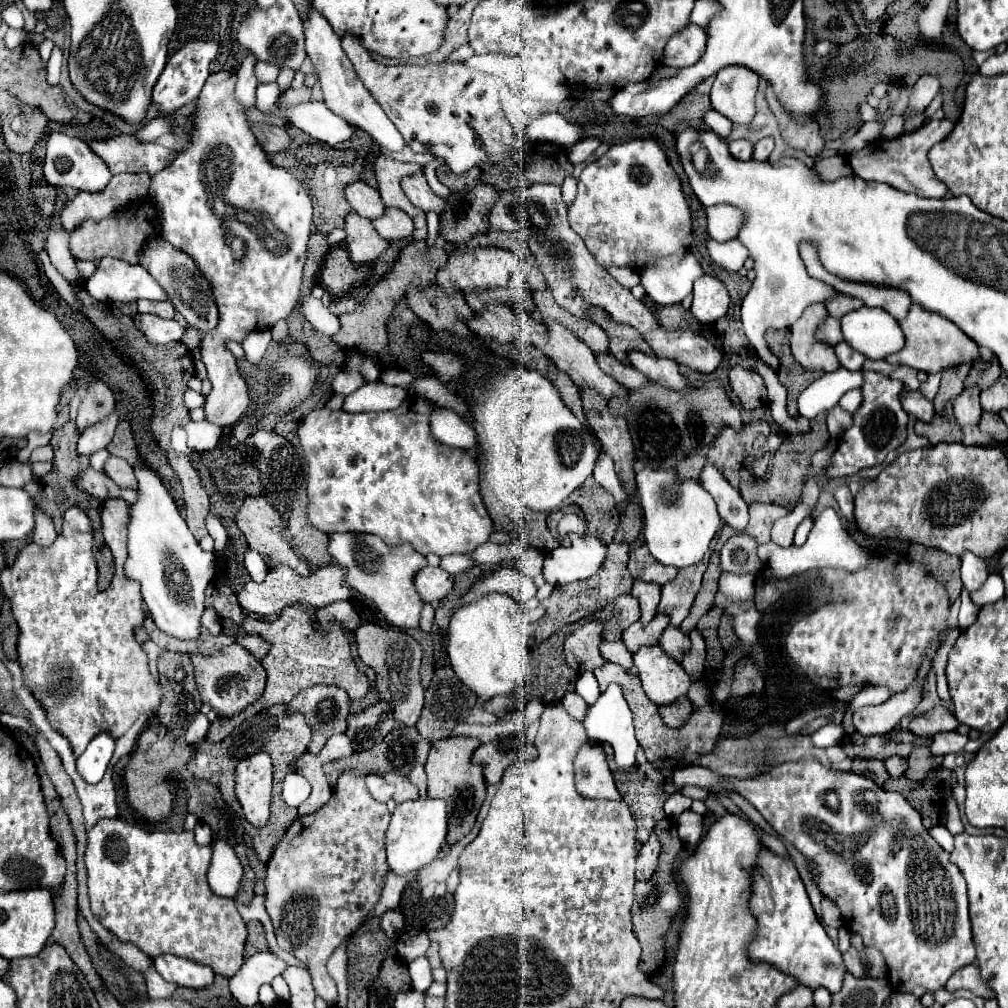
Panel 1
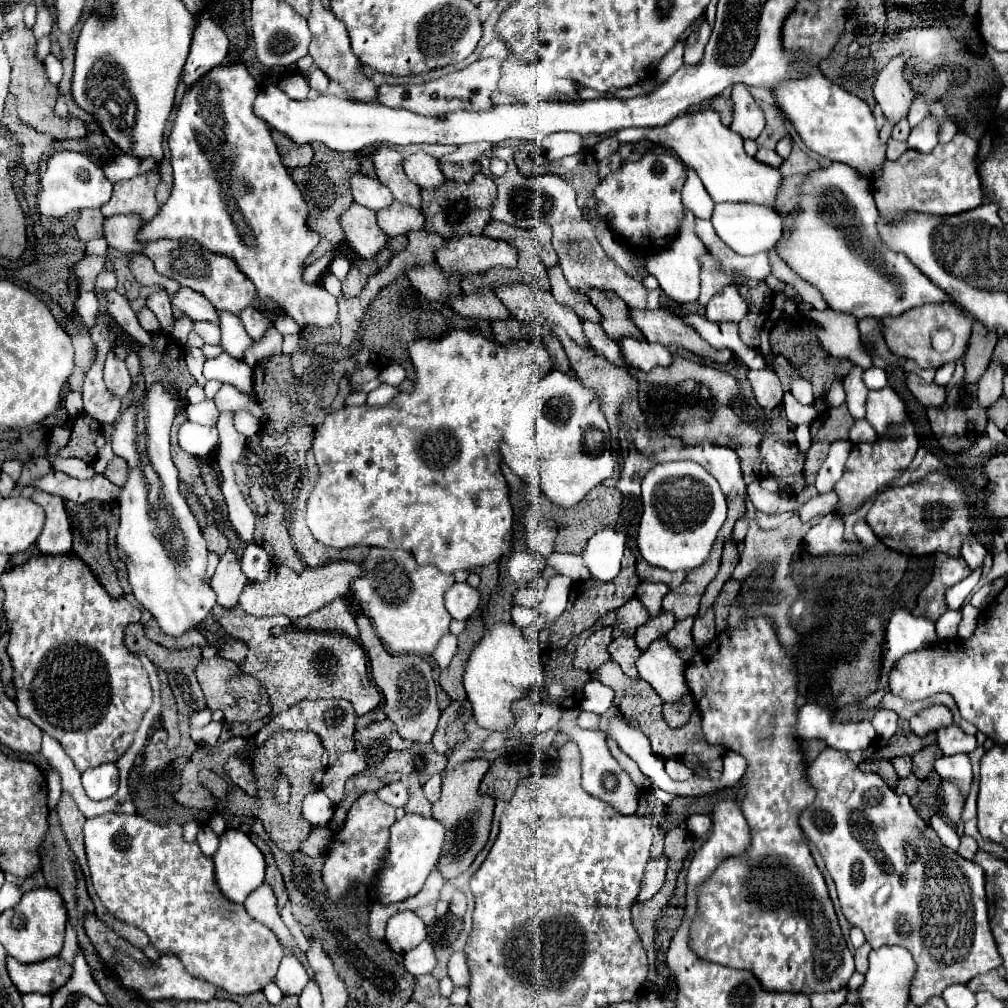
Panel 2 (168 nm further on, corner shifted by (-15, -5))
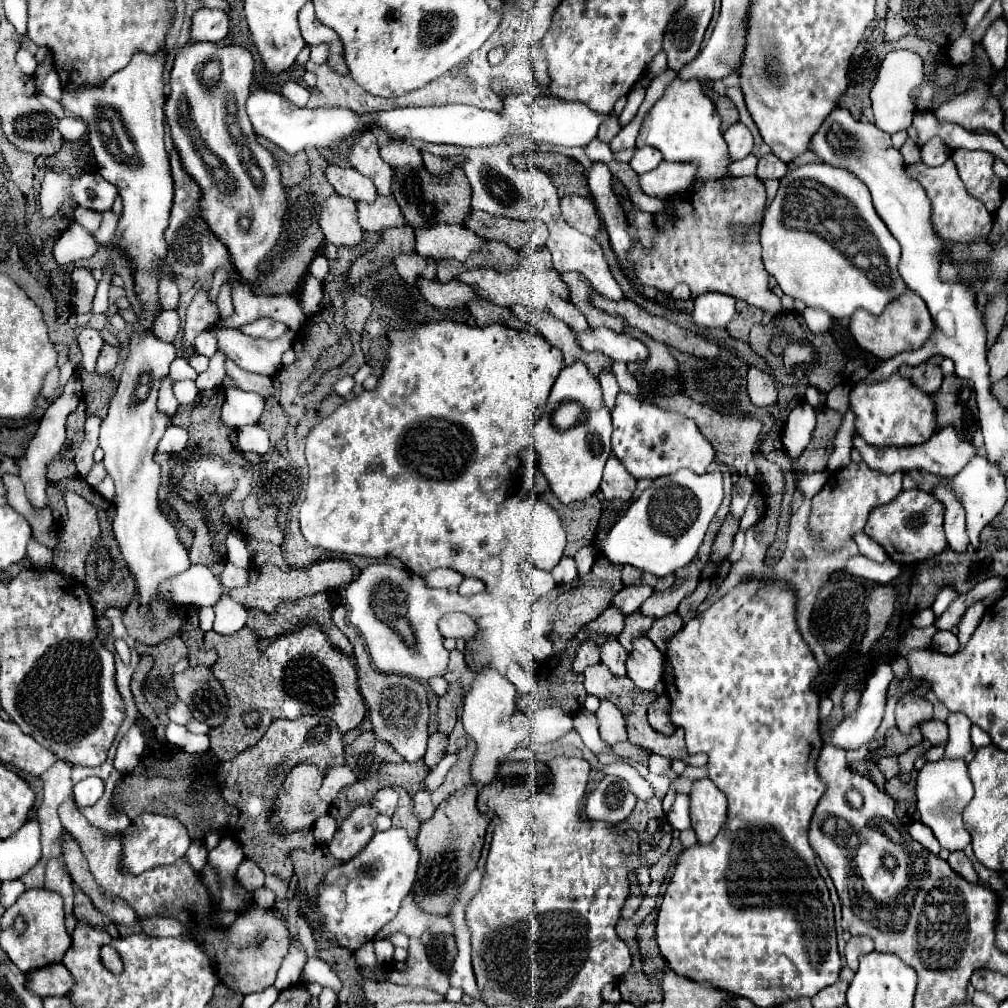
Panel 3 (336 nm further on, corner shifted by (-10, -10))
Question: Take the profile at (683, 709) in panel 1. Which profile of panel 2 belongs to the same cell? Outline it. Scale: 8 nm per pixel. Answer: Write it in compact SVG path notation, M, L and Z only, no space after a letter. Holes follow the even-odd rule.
M684 694L678 702L664 704L662 714L664 714L664 720L670 728L680 728L690 720L692 710L694 710L694 698L690 694Z

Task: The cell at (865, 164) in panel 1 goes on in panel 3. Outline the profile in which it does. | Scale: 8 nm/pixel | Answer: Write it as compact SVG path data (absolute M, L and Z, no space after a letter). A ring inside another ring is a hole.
M947 159L943 165L939 167L929 167L923 161L915 163L915 165L907 165L905 167L907 175L915 181L919 181L923 185L923 189L927 191L927 197L931 201L931 225L937 231L939 237L943 239L951 239L951 241L975 241L981 237L987 237L991 233L993 227L993 215L983 207L983 203L975 197L971 197L965 191L963 181L959 179L957 167L951 159Z

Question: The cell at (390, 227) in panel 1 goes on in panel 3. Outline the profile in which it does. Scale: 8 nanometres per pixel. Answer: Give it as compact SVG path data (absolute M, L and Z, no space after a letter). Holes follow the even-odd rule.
M379 195L373 203L359 203L359 223L365 231L381 233L387 227L401 227L405 225L403 213L393 197Z

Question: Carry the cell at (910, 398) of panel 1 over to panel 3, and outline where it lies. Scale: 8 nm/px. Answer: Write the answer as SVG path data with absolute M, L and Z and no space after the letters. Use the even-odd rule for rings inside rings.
M921 363L917 367L903 365L899 369L899 373L901 373L901 377L909 379L913 385L919 385L919 389L923 389L927 395L933 395L935 389L941 387L941 379L943 379L941 369L931 363Z

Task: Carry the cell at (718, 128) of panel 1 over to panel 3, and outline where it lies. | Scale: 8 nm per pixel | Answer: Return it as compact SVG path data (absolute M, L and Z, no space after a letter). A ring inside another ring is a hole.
M751 153L751 155L747 155L745 159L741 159L741 161L735 161L733 163L733 175L735 177L745 177L745 175L755 175L755 167L757 167L757 157Z

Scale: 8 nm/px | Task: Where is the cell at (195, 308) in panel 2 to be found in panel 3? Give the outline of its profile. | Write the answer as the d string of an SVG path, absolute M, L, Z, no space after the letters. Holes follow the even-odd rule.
M213 323L207 329L215 335L219 351L223 351L239 367L267 377L275 375L281 369L281 355L283 351L291 349L293 341L291 331L275 341L265 341L265 339L247 337L239 329L221 327L219 323Z

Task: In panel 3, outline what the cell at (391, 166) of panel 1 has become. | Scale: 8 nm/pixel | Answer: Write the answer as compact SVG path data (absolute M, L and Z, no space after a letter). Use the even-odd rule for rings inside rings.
M363 131L351 145L349 153L351 165L369 177L379 195L391 195L391 185L393 185L393 169L381 159L379 155L379 143L371 131Z

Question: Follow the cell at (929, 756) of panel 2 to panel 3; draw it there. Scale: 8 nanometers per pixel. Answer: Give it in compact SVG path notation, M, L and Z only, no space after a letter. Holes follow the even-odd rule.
M923 739L923 743L919 743L919 745L911 747L911 749L909 749L907 753L903 753L903 755L899 755L901 779L905 779L905 781L909 781L909 779L911 779L911 771L913 771L915 761L917 761L919 757L923 757L931 747L933 747L933 745L931 745L931 743L927 743L927 739Z

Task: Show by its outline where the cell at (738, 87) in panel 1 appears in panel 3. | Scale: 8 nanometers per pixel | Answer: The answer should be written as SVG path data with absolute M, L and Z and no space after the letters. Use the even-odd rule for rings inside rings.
M733 123L727 131L725 131L725 141L729 145L729 155L733 161L737 159L743 159L751 153L753 149L753 137L751 137L751 131L741 123Z

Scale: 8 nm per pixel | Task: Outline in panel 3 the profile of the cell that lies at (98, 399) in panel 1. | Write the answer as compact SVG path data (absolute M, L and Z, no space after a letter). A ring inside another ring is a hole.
M105 343L103 349L101 349L101 353L99 353L99 359L97 359L97 373L103 375L103 377L113 377L117 361L119 361L117 349L111 347L109 343Z

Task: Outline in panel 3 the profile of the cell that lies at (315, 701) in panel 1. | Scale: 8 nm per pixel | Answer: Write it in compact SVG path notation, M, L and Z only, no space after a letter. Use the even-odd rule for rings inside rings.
M303 715L299 719L277 719L255 747L249 747L235 759L217 765L217 783L221 787L225 801L239 807L241 811L241 817L237 821L237 827L241 829L237 831L237 841L243 845L245 857L255 861L267 875L279 875L283 879L289 879L291 877L289 853L293 849L313 851L317 848L311 830L298 831L287 837L281 831L275 831L275 827L269 827L267 823L267 817L275 803L275 795L281 789L285 775L295 763L301 761L317 765L319 771L343 765L345 755L341 741L343 735L339 727L335 727L335 721L327 717Z

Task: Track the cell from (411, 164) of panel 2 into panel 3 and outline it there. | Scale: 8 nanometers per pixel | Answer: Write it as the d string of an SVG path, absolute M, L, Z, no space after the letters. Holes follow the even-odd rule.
M391 141L389 145L381 147L381 157L385 159L385 163L389 163L395 169L401 169L401 167L419 169L419 167L423 167L421 153L411 143L405 143L405 141Z

